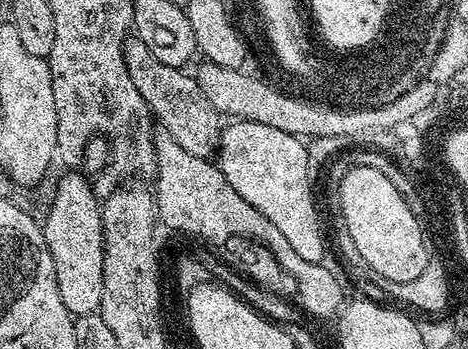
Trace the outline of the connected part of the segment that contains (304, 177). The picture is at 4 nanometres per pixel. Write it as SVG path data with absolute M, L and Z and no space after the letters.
M250 119L233 121L221 132L221 145L219 148L219 166L223 177L231 184L231 189L243 197L263 217L269 218L277 226L287 242L294 247L295 253L303 257L303 261L322 262L325 255L325 239L327 243L327 231L321 228L321 219L317 216L317 203L313 200L313 187L309 184L311 170L308 163L306 144L300 138L291 133L283 133L283 129L271 129L271 125L259 125L252 123Z

